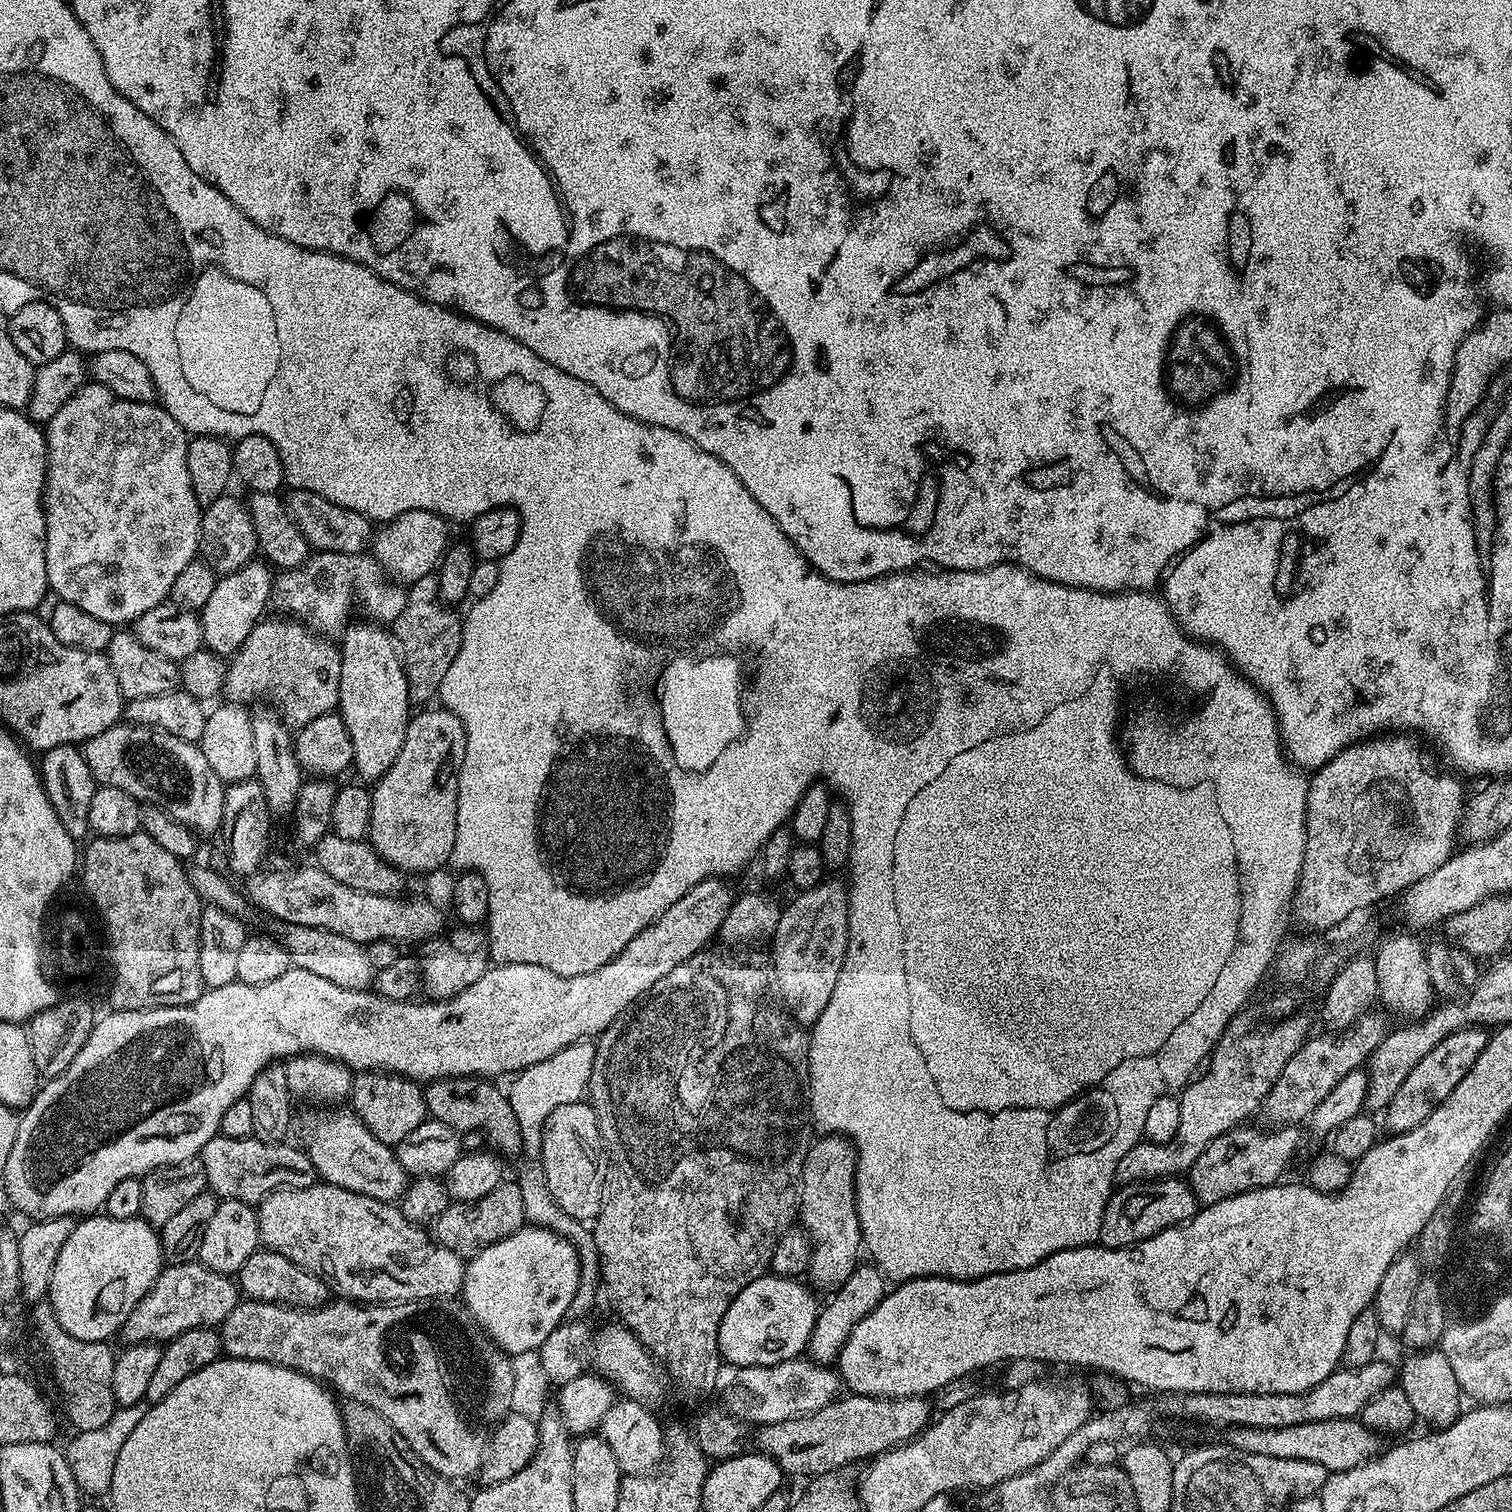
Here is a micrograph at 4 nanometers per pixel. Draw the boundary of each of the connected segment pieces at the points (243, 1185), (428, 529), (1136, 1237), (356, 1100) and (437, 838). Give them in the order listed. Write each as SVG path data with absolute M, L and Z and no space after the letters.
M217 1134L214 1138L210 1138L210 1142L206 1142L206 1146L201 1150L198 1158L206 1170L208 1188L215 1192L220 1200L241 1200L256 1206L279 1188L305 1188L317 1183L316 1167L310 1162L307 1151L300 1149L299 1152L290 1145L291 1143L288 1142L271 1144L255 1138L226 1138Z
M406 510L391 517L385 528L377 527L370 541L371 555L391 579L407 586L418 578L433 575L439 569L444 551L448 548L449 521L430 510Z
M1165 1178L1125 1184L1117 1187L1108 1200L1099 1243L1105 1248L1131 1248L1162 1230L1173 1228L1175 1224L1185 1224L1197 1211L1196 1196L1187 1179Z
M362 1072L353 1079L350 1097L351 1111L356 1117L386 1145L394 1146L410 1134L410 1130L422 1123L428 1116L424 1101L424 1088L407 1076L397 1076L395 1072Z
M443 706L425 707L411 717L406 730L406 742L394 758L394 766L375 781L371 789L372 805L368 823L367 841L388 864L393 864L405 874L411 872L436 872L443 864L447 865L454 850L456 833L456 811L458 810L458 771L466 754L466 734L462 722Z

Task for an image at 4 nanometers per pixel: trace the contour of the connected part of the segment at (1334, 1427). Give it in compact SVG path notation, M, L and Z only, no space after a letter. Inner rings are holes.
M1330 1418L1326 1422L1302 1422L1302 1426L1282 1426L1274 1430L1255 1428L1254 1426L1238 1426L1227 1429L1227 1447L1237 1448L1239 1452L1250 1454L1266 1454L1266 1458L1294 1458L1302 1462L1318 1462L1329 1474L1350 1470L1362 1462L1371 1460L1373 1456L1381 1451L1381 1437L1373 1429L1367 1428L1359 1418Z

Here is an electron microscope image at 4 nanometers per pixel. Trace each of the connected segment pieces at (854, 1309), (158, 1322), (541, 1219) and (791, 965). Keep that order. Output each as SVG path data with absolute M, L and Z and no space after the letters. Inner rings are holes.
M857 1263L850 1278L846 1278L846 1282L842 1282L842 1286L829 1295L832 1297L829 1298L828 1305L825 1308L823 1305L819 1309L816 1325L807 1347L812 1360L817 1364L829 1366L835 1365L839 1361L842 1346L846 1346L846 1338L850 1338L854 1326L858 1326L858 1322L862 1322L862 1318L866 1318L866 1314L870 1314L870 1310L874 1310L874 1306L878 1306L878 1302L882 1302L882 1298L886 1295L884 1284L886 1285L886 1277L875 1264Z
M199 1262L168 1264L142 1302L134 1306L123 1326L122 1336L128 1344L141 1344L147 1340L167 1342L178 1334L186 1334L186 1330L216 1328L241 1299L237 1281L231 1275L210 1270Z
M539 1159L524 1160L521 1165L518 1183L522 1190L522 1210L524 1211L525 1221L529 1225L538 1228L548 1228L552 1232L557 1232L558 1235L566 1237L576 1248L576 1253L580 1259L580 1285L570 1302L568 1311L573 1317L582 1318L580 1316L591 1310L592 1303L596 1300L596 1287L599 1289L602 1284L600 1255L596 1249L596 1243L592 1237L589 1225L575 1220L570 1214L566 1214L558 1201L552 1198L546 1182L544 1164Z
M825 878L818 886L805 892L797 891L795 895L788 905L783 905L780 921L770 941L770 959L775 983L778 988L780 984L784 991L783 1007L792 1019L802 1025L811 1026L822 1014L822 1010L826 1010L826 1002L830 1002L830 994L834 994L834 986L838 983L838 974L842 974L842 962L846 962L848 885L843 879Z

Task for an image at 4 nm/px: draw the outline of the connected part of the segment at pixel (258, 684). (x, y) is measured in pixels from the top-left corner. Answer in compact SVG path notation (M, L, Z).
M269 618L261 619L259 624L254 626L254 630L250 630L250 634L246 638L246 642L242 642L240 651L235 656L231 657L230 663L227 665L224 674L223 695L232 702L249 702L248 700L256 700L259 696L269 696L273 700L275 711L279 713L285 724L289 726L303 726L309 724L314 718L318 718L322 714L333 711L340 702L340 679L342 678L342 666L340 665L340 649L335 643L331 644L331 639L325 638L323 635L317 634L299 620L284 618L280 620L268 620Z

